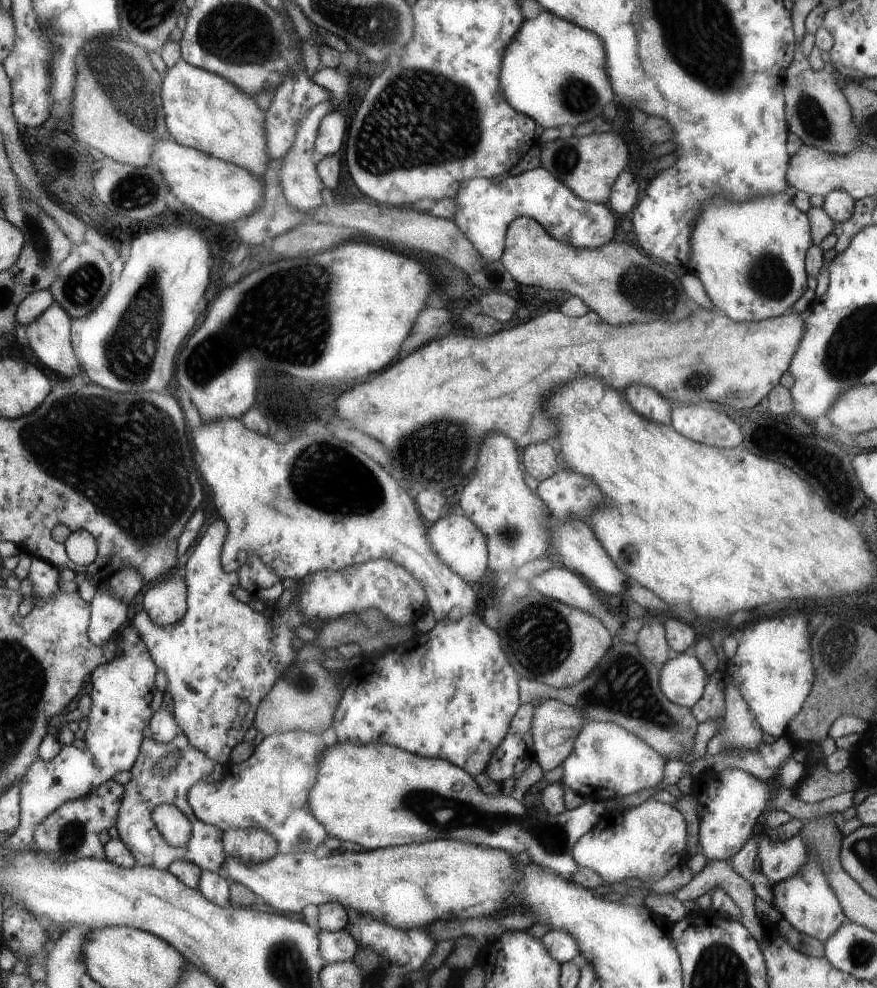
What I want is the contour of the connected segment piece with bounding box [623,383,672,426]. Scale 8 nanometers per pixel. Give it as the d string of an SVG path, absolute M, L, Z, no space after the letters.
M633 383L623 391L624 397L629 398L629 404L637 406L637 414L654 423L670 426L672 408L668 400L654 387Z

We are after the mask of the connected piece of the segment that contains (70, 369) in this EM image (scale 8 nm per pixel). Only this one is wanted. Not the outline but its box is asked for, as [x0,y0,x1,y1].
[26,301,81,378]

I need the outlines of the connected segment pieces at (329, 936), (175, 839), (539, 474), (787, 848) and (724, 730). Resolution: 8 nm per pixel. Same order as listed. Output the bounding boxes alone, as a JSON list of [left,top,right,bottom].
[[320,929,359,964],[153,804,193,846],[522,442,561,482],[757,833,808,884],[706,686,763,756]]

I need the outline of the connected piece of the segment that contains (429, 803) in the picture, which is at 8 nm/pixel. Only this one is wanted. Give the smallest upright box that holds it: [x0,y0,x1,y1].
[309,740,606,880]

